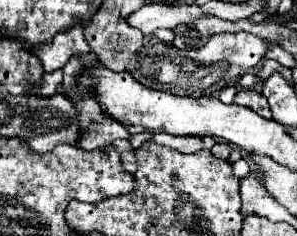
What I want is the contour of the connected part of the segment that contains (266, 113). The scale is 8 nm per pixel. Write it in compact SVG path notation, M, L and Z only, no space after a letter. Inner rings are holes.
M239 89L233 101L235 101L237 105L251 107L251 109L257 111L259 115L263 115L265 119L271 119L271 109L269 109L269 105L267 105L267 99L265 99L261 93L253 91L253 89Z

